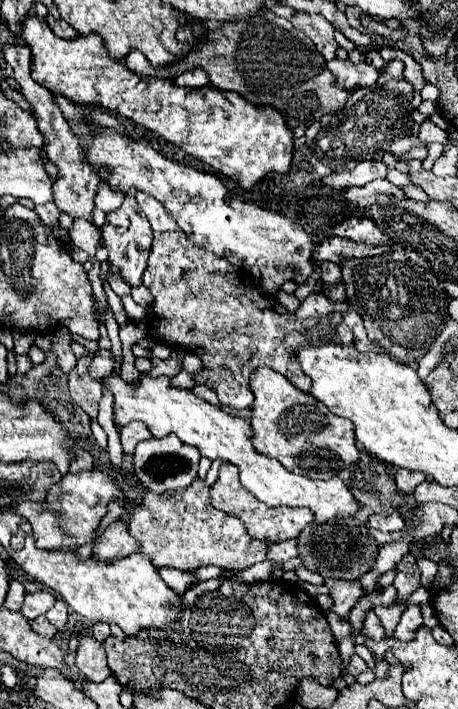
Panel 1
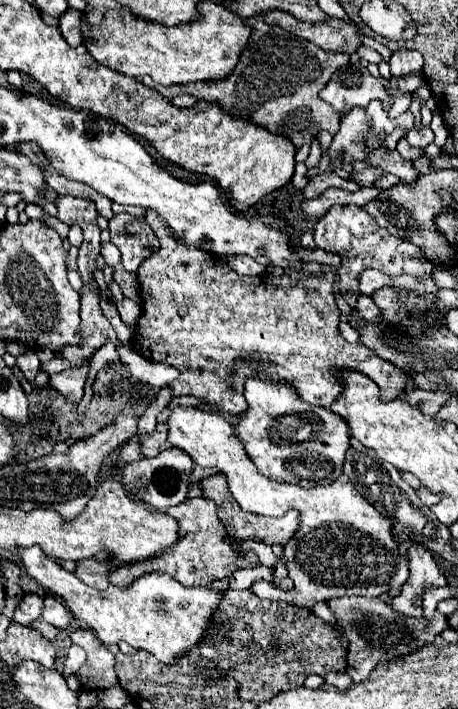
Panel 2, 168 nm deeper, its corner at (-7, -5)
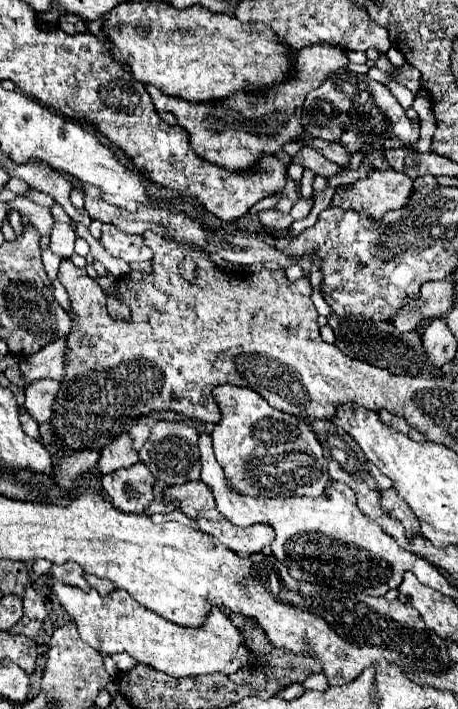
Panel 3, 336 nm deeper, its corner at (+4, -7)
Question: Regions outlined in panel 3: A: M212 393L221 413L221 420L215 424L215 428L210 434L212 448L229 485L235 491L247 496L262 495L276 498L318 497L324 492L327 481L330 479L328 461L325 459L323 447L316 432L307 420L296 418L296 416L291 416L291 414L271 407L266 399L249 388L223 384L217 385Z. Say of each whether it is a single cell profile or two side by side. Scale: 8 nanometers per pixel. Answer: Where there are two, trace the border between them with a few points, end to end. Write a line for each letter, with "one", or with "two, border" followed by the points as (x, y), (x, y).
A: one

